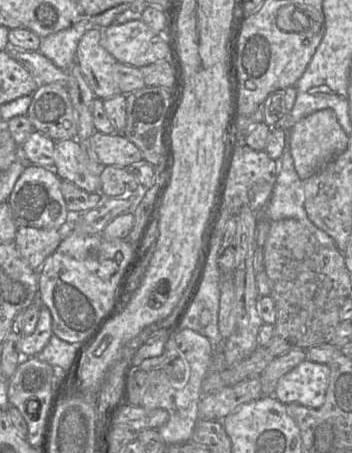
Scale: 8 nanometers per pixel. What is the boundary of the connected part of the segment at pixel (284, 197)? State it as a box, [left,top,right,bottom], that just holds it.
[264,131,336,246]

